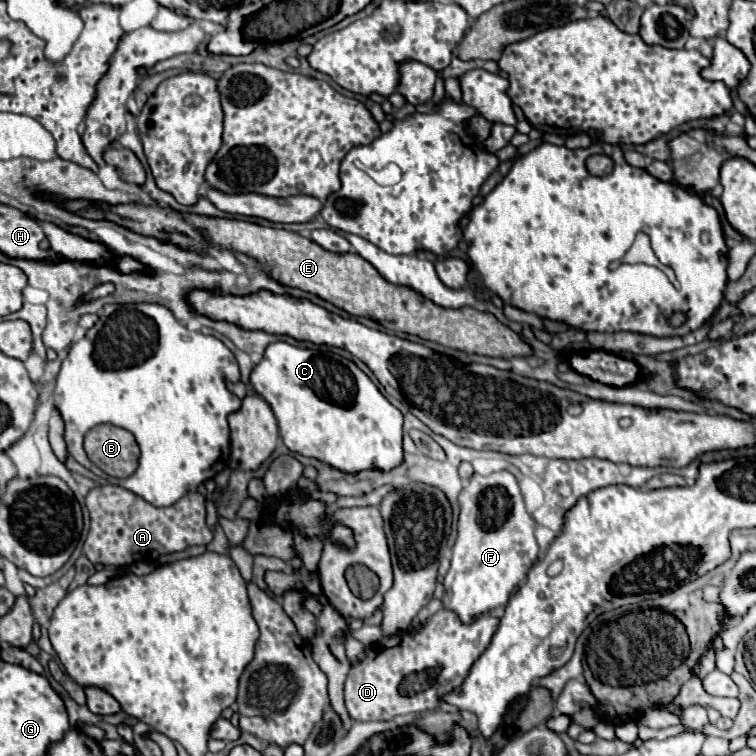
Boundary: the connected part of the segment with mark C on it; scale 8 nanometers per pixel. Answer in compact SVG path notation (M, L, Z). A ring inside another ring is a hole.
M284 341L272 343L264 351L262 361L254 367L250 383L252 391L272 407L280 427L280 437L292 453L318 459L350 475L370 469L392 471L394 467L402 465L402 413L378 391L378 387L370 381L366 373L362 373L352 361L340 357L338 353L322 353L306 347L294 347Z

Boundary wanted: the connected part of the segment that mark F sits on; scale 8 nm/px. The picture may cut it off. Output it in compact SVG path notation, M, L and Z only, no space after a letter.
M508 471L488 477L474 473L462 489L458 503L458 537L452 547L450 569L444 577L442 607L456 613L464 625L470 625L480 615L500 611L508 603L526 571L538 559L538 543L534 539L536 523L524 507L514 475Z

